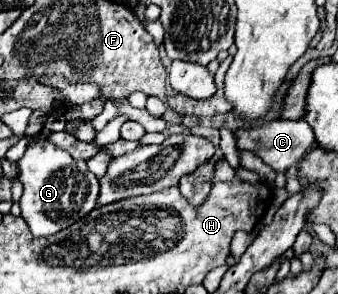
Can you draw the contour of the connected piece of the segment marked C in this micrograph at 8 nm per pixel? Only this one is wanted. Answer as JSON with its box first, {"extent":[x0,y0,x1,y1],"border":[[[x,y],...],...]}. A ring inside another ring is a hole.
{"extent":[235,119,315,188],"border":[[[275,119],[275,121],[263,123],[261,127],[237,131],[235,135],[237,135],[237,147],[239,149],[257,153],[267,165],[277,171],[275,180],[277,188],[286,186],[285,170],[290,166],[297,165],[301,161],[301,157],[305,157],[305,153],[309,153],[309,149],[315,147],[315,133],[313,133],[311,125],[307,125],[305,119],[297,119],[297,121]]]}

